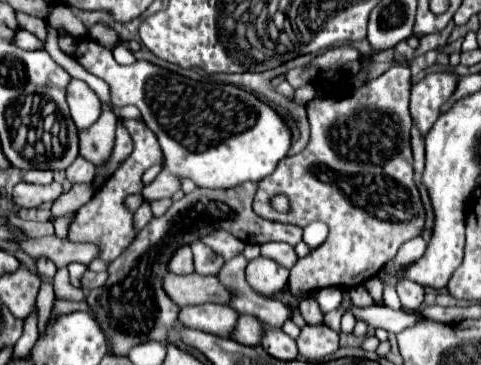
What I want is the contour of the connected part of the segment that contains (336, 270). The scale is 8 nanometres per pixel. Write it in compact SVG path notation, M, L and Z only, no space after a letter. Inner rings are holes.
M402 64L392 66L380 78L366 82L360 88L344 92L340 96L318 96L308 104L308 120L312 136L308 146L296 154L280 160L278 168L260 180L254 198L254 212L266 220L308 226L320 220L330 226L328 240L314 248L306 258L300 258L290 270L288 292L296 298L308 296L328 286L358 286L366 278L376 276L382 266L392 260L402 242L412 240L424 230L424 208L418 186L414 182L414 160L410 148L410 84L408 74L402 74ZM276 194L286 194L290 200L290 212L282 214L270 206Z

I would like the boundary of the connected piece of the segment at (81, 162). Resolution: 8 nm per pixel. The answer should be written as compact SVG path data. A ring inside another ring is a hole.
M78 156L68 168L66 168L66 176L72 184L80 184L80 182L92 182L94 180L94 164L84 160L82 156Z

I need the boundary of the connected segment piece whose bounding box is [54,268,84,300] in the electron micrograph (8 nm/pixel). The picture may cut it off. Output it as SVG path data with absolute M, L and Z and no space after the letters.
M60 268L54 276L54 292L58 298L70 298L70 300L84 300L82 290L72 290L72 284L68 282L68 268Z

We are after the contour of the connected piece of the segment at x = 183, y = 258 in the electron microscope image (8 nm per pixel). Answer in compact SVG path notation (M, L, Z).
M190 246L180 248L180 252L172 256L172 264L168 264L168 270L172 274L192 274L194 272L194 260L192 260Z

